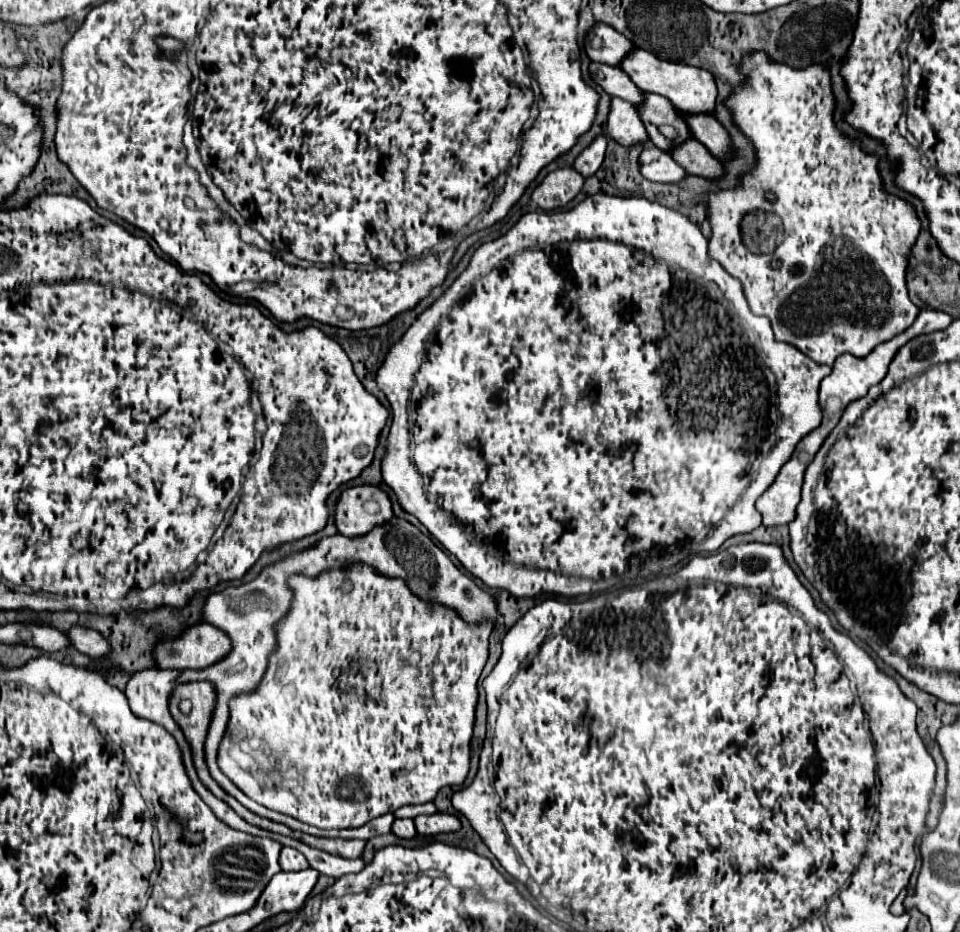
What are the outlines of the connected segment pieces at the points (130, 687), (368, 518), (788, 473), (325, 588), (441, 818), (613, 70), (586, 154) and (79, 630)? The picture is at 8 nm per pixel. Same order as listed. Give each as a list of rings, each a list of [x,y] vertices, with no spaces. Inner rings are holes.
[[[154,667],[132,673],[124,689],[130,711],[168,729],[172,725],[172,717],[168,713],[168,695],[180,681],[180,675],[182,671],[162,671]]]
[[[358,485],[344,489],[334,505],[334,523],[338,533],[358,537],[392,517],[392,503],[386,491],[376,485]]]
[[[822,417],[820,427],[816,427],[810,435],[806,435],[806,439],[800,439],[798,447],[794,449],[794,455],[788,459],[788,463],[782,467],[782,471],[776,475],[774,483],[768,487],[766,493],[762,493],[762,497],[758,499],[756,507],[758,513],[762,515],[762,525],[770,527],[770,525],[788,525],[794,515],[796,515],[796,505],[800,503],[800,487],[802,487],[802,475],[806,471],[806,467],[810,465],[810,461],[814,459],[818,447],[822,445],[822,441],[826,439],[826,435],[834,429],[834,425],[838,423],[840,417]],[[810,457],[810,459],[808,459]]]
[[[360,561],[346,563],[344,567],[324,571],[318,577],[308,577],[304,573],[293,574],[288,578],[288,585],[294,595],[292,607],[286,613],[286,617],[276,623],[276,649],[268,657],[268,667],[266,667],[262,685],[252,693],[238,693],[230,699],[230,721],[228,721],[230,735],[226,729],[226,735],[224,735],[226,741],[222,741],[218,747],[220,771],[224,775],[228,775],[228,779],[232,779],[232,783],[236,783],[236,787],[244,795],[254,799],[256,803],[260,803],[272,811],[286,813],[302,823],[308,823],[308,825],[314,825],[320,829],[360,827],[374,817],[380,817],[384,813],[392,813],[394,809],[398,809],[402,805],[432,801],[436,797],[436,793],[446,785],[464,783],[466,773],[468,773],[468,763],[470,763],[470,739],[472,739],[474,711],[476,711],[476,701],[478,701],[476,683],[478,683],[482,669],[488,661],[492,623],[488,619],[482,619],[480,625],[466,623],[452,607],[442,607],[440,603],[424,601],[406,587],[404,579],[390,579],[386,575],[380,575],[378,571],[374,571],[374,567],[366,567],[366,563],[360,563]],[[354,661],[360,663],[360,669],[356,669],[356,665],[354,665],[354,673],[342,675],[342,671]],[[348,685],[352,685],[356,689],[356,693],[346,695]]]
[[[434,813],[434,815],[420,815],[414,819],[418,835],[436,835],[436,833],[450,833],[460,829],[460,821],[454,815]]]
[[[592,63],[590,75],[592,81],[600,85],[602,91],[610,97],[620,97],[630,103],[642,103],[642,91],[630,81],[630,77],[622,69],[604,63]]]
[[[606,135],[594,137],[594,141],[576,157],[574,169],[584,177],[594,175],[604,161],[604,151],[606,151]]]
[[[70,627],[66,631],[66,637],[74,649],[80,653],[92,657],[92,659],[102,659],[108,653],[108,643],[106,639],[94,631],[94,629],[84,629],[84,627]]]

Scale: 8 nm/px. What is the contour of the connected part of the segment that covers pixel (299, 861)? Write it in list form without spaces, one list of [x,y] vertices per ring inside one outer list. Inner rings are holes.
[[[282,847],[280,867],[282,867],[282,871],[302,871],[302,869],[308,869],[310,865],[300,851],[296,851],[292,847]]]

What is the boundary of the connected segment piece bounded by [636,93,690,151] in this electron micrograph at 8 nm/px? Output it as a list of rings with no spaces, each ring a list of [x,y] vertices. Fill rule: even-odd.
[[[646,93],[646,99],[642,105],[636,105],[638,107],[638,113],[642,115],[642,121],[644,121],[644,127],[648,131],[648,137],[652,139],[652,143],[664,151],[670,151],[674,147],[672,141],[678,141],[680,139],[688,139],[690,137],[690,131],[684,123],[684,119],[676,113],[674,105],[666,99],[666,97],[660,97],[660,95],[654,95],[654,93]],[[662,125],[672,125],[678,135],[676,139],[668,139],[662,135],[660,127]]]

